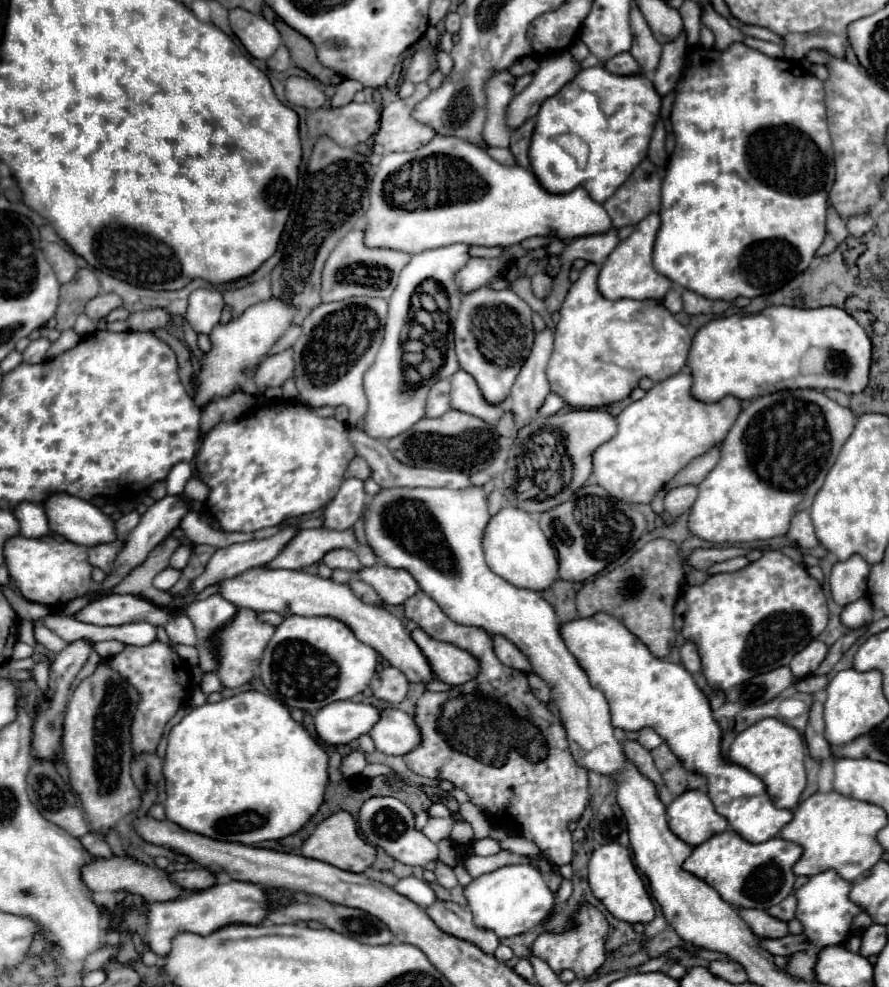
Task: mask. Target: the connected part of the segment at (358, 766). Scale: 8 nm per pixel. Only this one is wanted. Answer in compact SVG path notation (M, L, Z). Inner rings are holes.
M352 751L350 755L346 755L340 763L340 769L342 769L342 775L344 779L350 779L358 773L362 773L362 769L366 767L366 757L362 751Z

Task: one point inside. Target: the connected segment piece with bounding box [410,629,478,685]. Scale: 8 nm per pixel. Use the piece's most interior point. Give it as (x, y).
(448, 663)

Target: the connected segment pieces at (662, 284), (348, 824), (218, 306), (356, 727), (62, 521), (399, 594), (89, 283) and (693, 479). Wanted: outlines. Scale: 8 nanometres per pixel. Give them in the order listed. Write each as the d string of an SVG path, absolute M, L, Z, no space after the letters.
M650 213L644 217L632 235L624 241L618 243L618 247L608 255L608 259L600 267L598 275L598 293L604 299L664 299L668 289L672 287L672 281L666 279L664 275L656 273L652 267L652 247L654 239L660 227L660 217L658 213Z
M338 811L338 813L330 815L328 819L324 819L316 827L316 831L304 841L302 855L310 857L310 859L324 861L324 863L330 863L330 865L334 865L338 869L344 869L344 871L362 873L364 869L368 869L374 863L376 849L370 847L370 845L366 845L364 839L358 835L358 825L352 819L352 815L346 813L346 811Z
M202 287L188 297L188 311L184 319L194 327L196 333L208 335L220 321L222 309L224 309L222 291Z
M334 701L314 715L318 737L328 745L344 745L368 733L378 721L378 709L368 703Z
M52 493L52 495L48 495L48 499L44 501L42 507L46 511L50 531L54 531L58 535L64 535L72 543L92 547L92 545L108 543L108 541L116 539L112 519L108 515L104 515L98 507L88 503L88 501L82 501L82 499L74 497L74 495L66 495L66 493Z
M374 565L358 571L358 577L372 585L384 605L402 605L418 591L418 583L408 571L392 569L386 565Z
M80 269L70 283L60 289L60 305L56 313L56 329L66 331L74 325L76 317L84 311L86 303L100 291L100 281L92 269Z
M718 445L710 447L704 455L692 459L692 461L670 481L670 485L668 485L666 489L678 487L678 485L682 485L682 483L694 483L694 485L698 485L698 483L714 469L714 463L718 463L718 455L720 455L720 447L718 447Z

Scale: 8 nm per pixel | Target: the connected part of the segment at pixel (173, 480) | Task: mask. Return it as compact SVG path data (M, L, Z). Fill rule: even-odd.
M176 463L166 477L168 495L180 495L190 477L192 477L192 465L190 463Z

